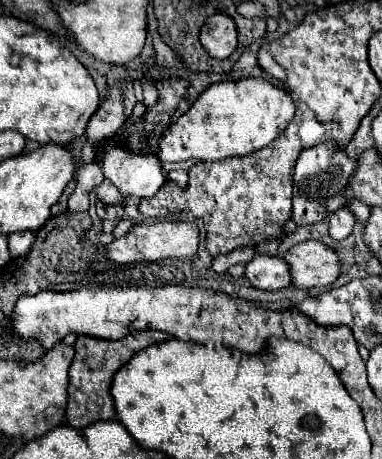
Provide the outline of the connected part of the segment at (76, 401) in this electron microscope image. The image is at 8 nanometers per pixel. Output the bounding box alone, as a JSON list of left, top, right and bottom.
[67,333,161,427]

